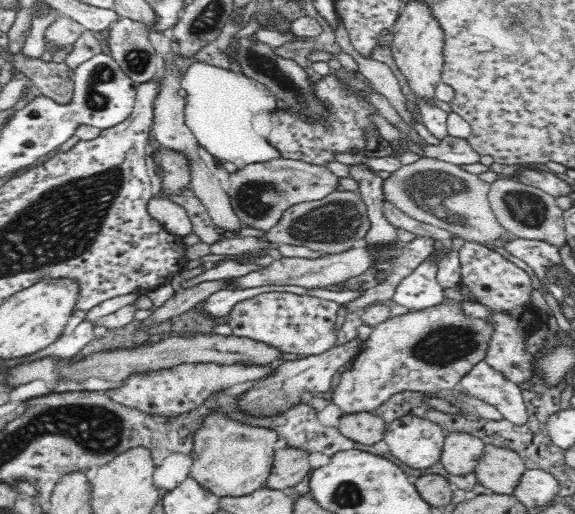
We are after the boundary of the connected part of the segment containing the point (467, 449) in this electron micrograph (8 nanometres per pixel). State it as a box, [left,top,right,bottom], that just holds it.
[440,432,485,475]

